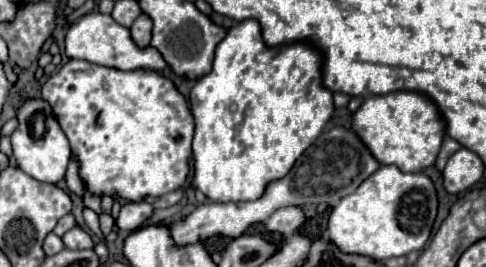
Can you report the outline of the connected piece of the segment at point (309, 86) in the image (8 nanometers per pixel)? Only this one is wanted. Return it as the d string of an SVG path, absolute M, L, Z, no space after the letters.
M247 19L229 29L227 37L217 45L213 69L195 83L189 105L195 119L193 185L211 201L237 203L259 199L271 181L291 171L293 163L331 119L333 93L321 85L321 55L317 49L307 43L269 48L261 39L259 23Z

